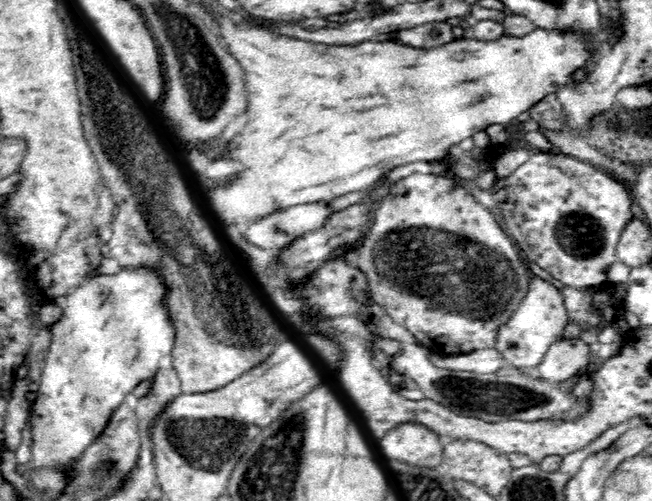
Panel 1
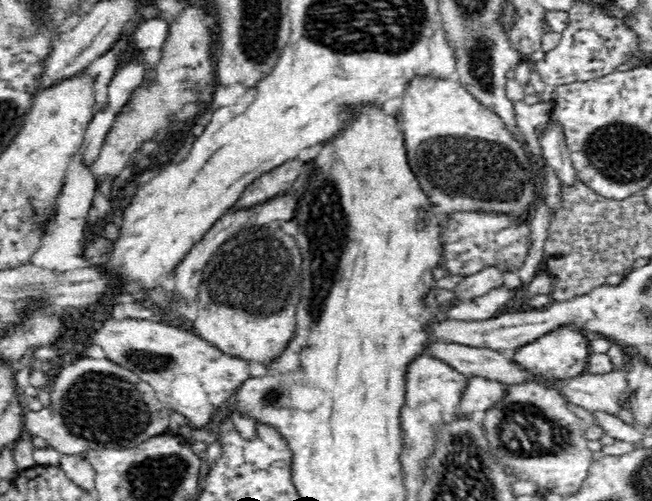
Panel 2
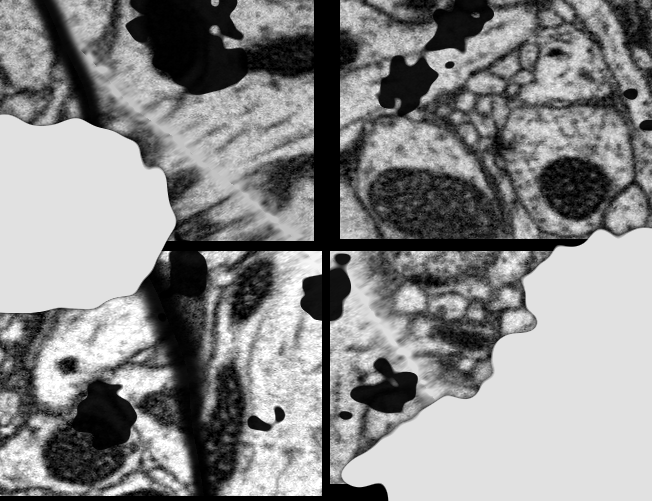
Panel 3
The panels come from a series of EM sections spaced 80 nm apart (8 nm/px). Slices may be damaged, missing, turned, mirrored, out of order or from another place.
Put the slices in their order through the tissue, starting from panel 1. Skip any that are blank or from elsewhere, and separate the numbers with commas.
1, 3, 2

